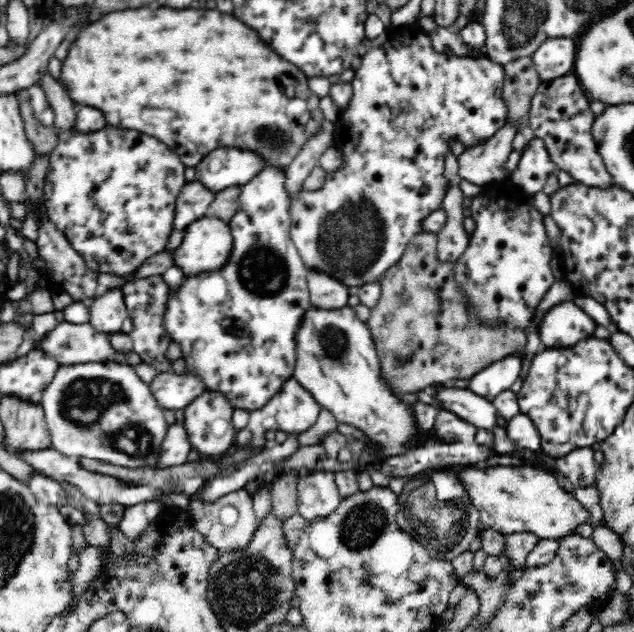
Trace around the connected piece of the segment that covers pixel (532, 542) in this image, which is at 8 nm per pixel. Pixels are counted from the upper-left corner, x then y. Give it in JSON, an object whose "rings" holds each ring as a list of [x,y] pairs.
{"rings":[[[519,532],[518,534],[504,535],[503,554],[500,556],[500,560],[505,565],[510,566],[511,569],[506,573],[506,584],[504,584],[504,594],[512,586],[512,582],[515,574],[520,571],[521,574],[527,568],[527,557],[532,551],[532,548],[536,547],[539,538],[536,535],[528,532]]]}

